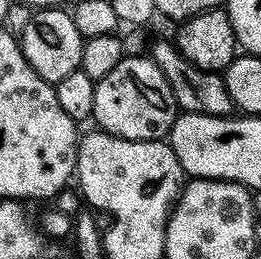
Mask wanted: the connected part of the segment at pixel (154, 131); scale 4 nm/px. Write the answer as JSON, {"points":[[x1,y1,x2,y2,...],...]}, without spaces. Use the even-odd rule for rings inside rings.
{"points":[[125,55,109,75,95,82,95,94,93,95,93,121,102,132,112,133,121,139,133,139,134,141,157,141,166,138,170,134,177,116,175,96,165,79,161,75,161,67,153,63,150,56,131,57]]}

